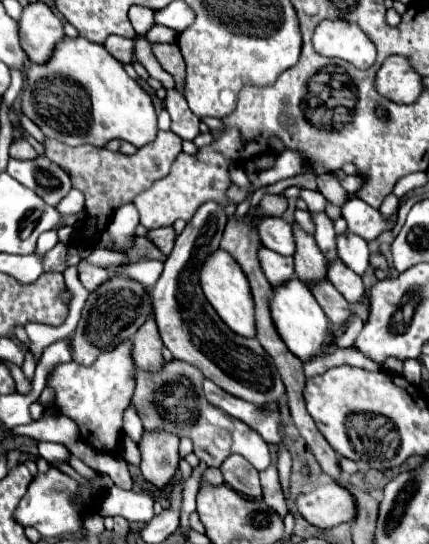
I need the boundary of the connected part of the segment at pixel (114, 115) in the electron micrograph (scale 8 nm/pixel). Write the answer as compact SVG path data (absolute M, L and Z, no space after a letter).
M64 37L58 47L54 47L48 63L36 65L28 61L24 87L20 91L22 113L32 119L46 137L52 137L66 145L84 145L104 147L112 139L124 139L136 147L144 147L156 139L156 111L150 95L128 77L124 67L98 43L92 43L84 37Z

